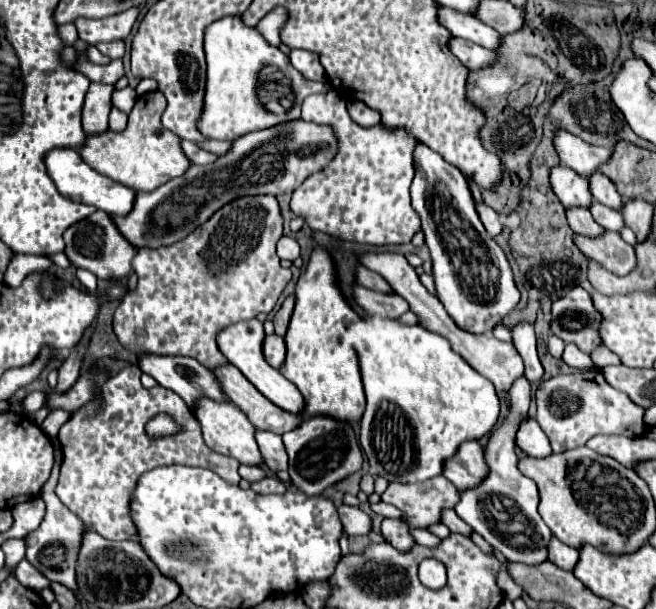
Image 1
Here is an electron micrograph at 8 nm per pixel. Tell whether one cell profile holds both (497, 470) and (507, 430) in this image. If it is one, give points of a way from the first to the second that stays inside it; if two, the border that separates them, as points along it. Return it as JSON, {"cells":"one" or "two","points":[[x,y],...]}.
{"cells":"one","points":[[499,468]]}

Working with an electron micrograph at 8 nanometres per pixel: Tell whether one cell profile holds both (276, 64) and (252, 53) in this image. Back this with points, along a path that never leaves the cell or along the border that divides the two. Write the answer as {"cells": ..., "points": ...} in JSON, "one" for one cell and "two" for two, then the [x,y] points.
{"cells":"one","points":[[266,55]]}

